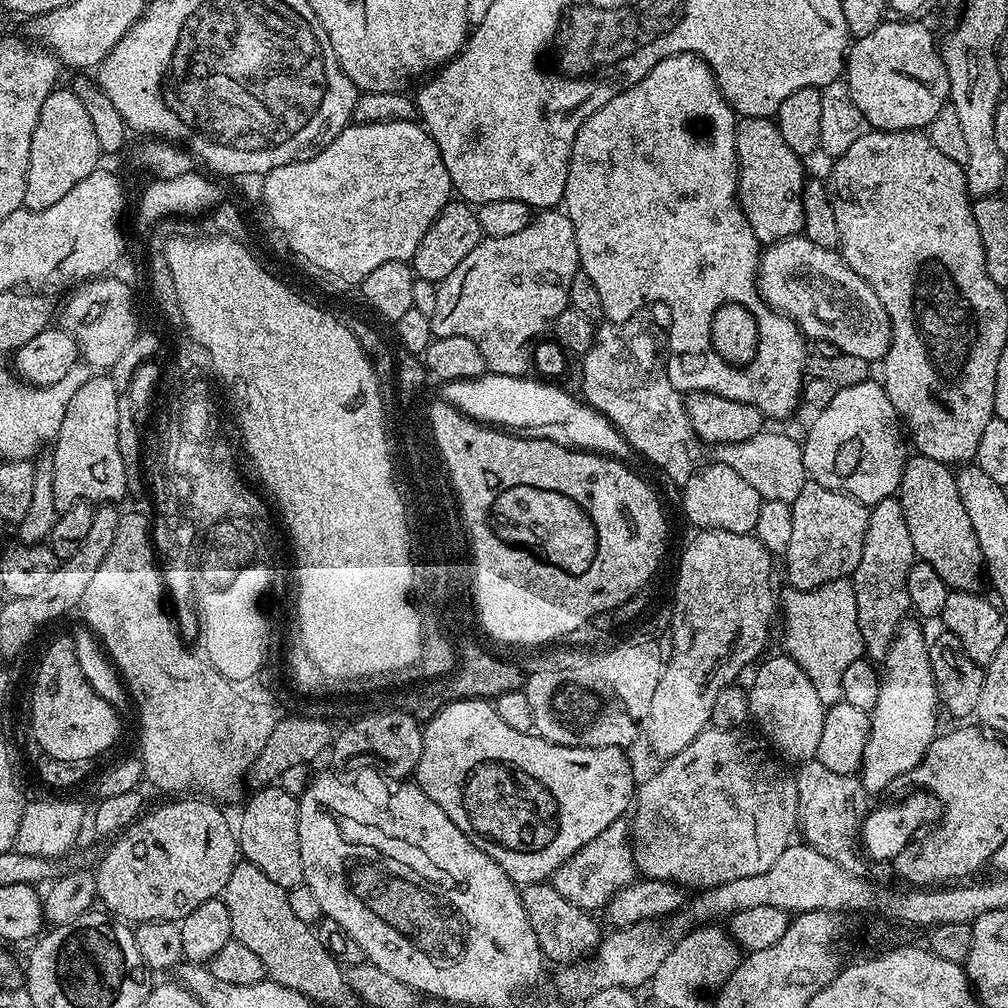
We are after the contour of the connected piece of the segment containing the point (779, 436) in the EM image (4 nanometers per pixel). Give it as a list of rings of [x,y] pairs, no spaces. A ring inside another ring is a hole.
[[[765,430],[754,438],[746,438],[746,442],[733,444],[718,444],[711,449],[711,459],[722,466],[730,466],[730,470],[750,482],[754,490],[758,490],[761,501],[777,500],[784,506],[791,505],[794,498],[798,498],[798,490],[809,479],[804,469],[804,450],[801,441],[790,438],[782,430]]]

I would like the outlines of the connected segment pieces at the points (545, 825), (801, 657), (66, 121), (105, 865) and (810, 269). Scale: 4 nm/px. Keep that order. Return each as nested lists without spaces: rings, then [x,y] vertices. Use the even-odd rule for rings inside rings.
[[[475,698],[455,700],[452,704],[444,707],[433,720],[427,721],[423,725],[423,730],[422,758],[414,773],[415,783],[443,810],[446,818],[450,818],[450,822],[454,822],[454,826],[458,826],[458,830],[462,830],[462,834],[466,834],[466,838],[470,838],[470,842],[474,842],[474,846],[481,848],[491,860],[498,862],[498,866],[502,866],[504,873],[517,886],[547,881],[552,873],[557,872],[575,852],[582,850],[582,846],[586,846],[591,840],[598,838],[598,834],[602,834],[602,830],[606,830],[606,826],[621,819],[629,811],[638,787],[638,779],[636,780],[635,774],[632,773],[632,764],[628,761],[627,756],[629,753],[625,749],[614,746],[602,746],[601,748],[558,746],[554,742],[543,740],[532,732],[519,732],[512,729],[511,726],[506,726],[506,722],[502,722],[502,718],[498,718],[495,707],[488,700]]]
[[[845,578],[809,592],[792,590],[789,593],[782,600],[783,651],[806,672],[823,704],[839,704],[844,699],[842,674],[850,662],[865,655],[862,630],[858,630],[858,602],[854,602],[852,581]]]
[[[60,86],[55,92],[51,92],[42,102],[42,114],[38,114],[38,126],[34,126],[34,138],[30,142],[30,166],[26,174],[26,198],[24,207],[31,212],[46,210],[46,206],[54,206],[54,202],[60,201],[86,174],[96,171],[101,163],[102,153],[98,146],[98,138],[94,134],[94,125],[90,122],[90,117],[86,115],[86,110],[82,102],[72,93],[71,87]]]
[[[172,798],[169,804],[160,804],[156,809],[145,811],[139,820],[134,821],[130,827],[124,832],[119,833],[111,841],[112,844],[105,852],[104,857],[100,860],[100,865],[94,868],[96,873],[96,894],[99,903],[102,905],[113,917],[119,918],[124,922],[131,922],[133,925],[145,924],[146,922],[158,922],[159,920],[171,920],[179,922],[186,918],[186,914],[190,914],[190,910],[198,910],[198,906],[202,906],[202,902],[210,902],[217,899],[223,893],[226,882],[230,882],[230,874],[234,870],[234,866],[238,863],[238,836],[232,828],[228,825],[228,820],[219,812],[215,803],[209,802],[204,798]]]
[[[802,234],[767,245],[760,253],[758,283],[761,298],[775,312],[789,316],[809,341],[828,340],[838,346],[840,352],[856,354],[869,362],[883,361],[892,341],[892,323],[882,302],[878,302],[878,294],[874,294],[872,287],[850,270],[839,251],[818,246],[818,242],[810,242]]]

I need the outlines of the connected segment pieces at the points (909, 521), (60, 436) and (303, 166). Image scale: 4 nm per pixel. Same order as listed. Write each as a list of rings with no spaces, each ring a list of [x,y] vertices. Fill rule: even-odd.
[[[909,455],[904,462],[898,499],[902,514],[906,514],[906,526],[910,526],[910,542],[914,542],[917,557],[934,566],[949,589],[980,592],[980,583],[983,585],[986,580],[986,569],[974,526],[970,526],[962,498],[958,498],[956,472],[934,458]]]
[[[93,374],[70,398],[62,426],[51,445],[54,502],[63,510],[81,502],[120,502],[129,495],[126,466],[118,454],[118,404],[111,375]]]
[[[415,119],[349,123],[314,158],[278,166],[263,179],[263,205],[272,209],[274,222],[290,233],[304,256],[312,256],[314,263],[324,264],[331,272],[344,272],[345,282],[351,286],[358,286],[366,274],[385,262],[411,261],[418,242],[454,196],[446,162],[434,138]]]

